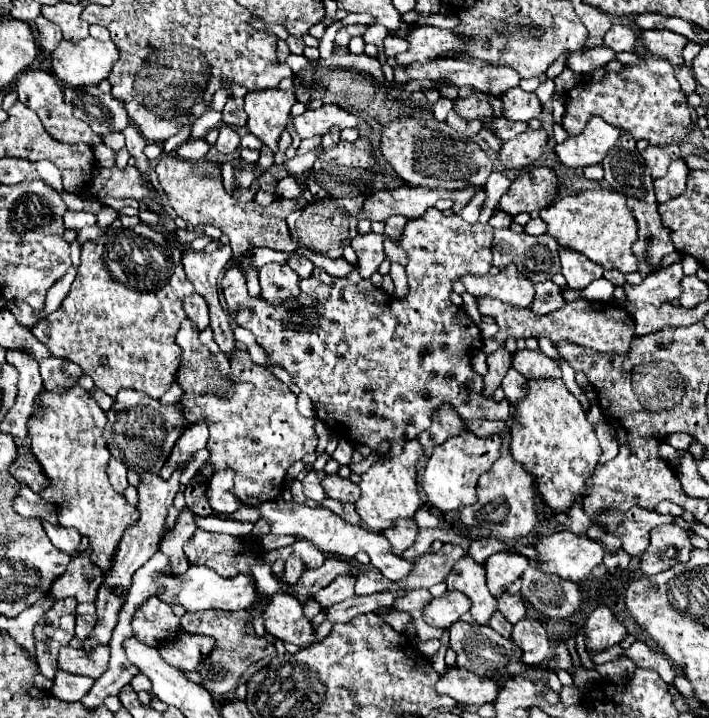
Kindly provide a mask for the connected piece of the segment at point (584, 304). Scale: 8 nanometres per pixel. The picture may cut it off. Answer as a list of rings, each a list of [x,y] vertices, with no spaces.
[[[475,297],[477,301],[477,307],[479,307],[479,313],[481,315],[491,315],[495,317],[497,325],[499,325],[499,333],[491,339],[485,339],[483,341],[483,353],[489,355],[493,353],[497,347],[503,345],[503,341],[507,337],[547,337],[549,341],[553,343],[559,343],[563,339],[569,339],[577,345],[583,345],[583,347],[591,347],[595,351],[601,351],[601,353],[625,353],[629,351],[629,343],[631,339],[635,337],[635,325],[633,325],[633,319],[627,311],[621,311],[617,309],[615,303],[611,301],[587,301],[587,299],[579,299],[579,301],[573,301],[573,303],[567,303],[563,309],[559,311],[553,311],[549,315],[535,315],[531,309],[519,309],[519,307],[507,307],[505,303],[499,303],[495,299],[489,299],[489,297]]]

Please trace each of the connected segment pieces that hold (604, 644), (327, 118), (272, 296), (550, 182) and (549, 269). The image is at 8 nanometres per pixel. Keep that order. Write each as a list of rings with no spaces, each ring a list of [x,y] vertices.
[[[599,605],[589,619],[585,621],[585,631],[589,633],[587,649],[591,653],[601,653],[605,649],[611,649],[613,645],[619,645],[629,633],[627,629],[617,621],[615,613],[607,605]]]
[[[323,105],[315,111],[307,109],[303,115],[293,117],[293,127],[295,133],[299,135],[299,139],[309,139],[315,135],[325,135],[333,125],[337,125],[339,129],[345,127],[357,127],[355,123],[355,115],[351,115],[349,111],[337,107],[337,105]]]
[[[267,263],[259,269],[259,285],[261,285],[261,297],[267,299],[273,307],[285,305],[289,299],[299,297],[299,275],[285,263]]]
[[[535,167],[519,175],[507,193],[501,197],[499,207],[507,215],[529,213],[533,209],[545,209],[557,199],[557,191],[561,187],[559,177],[549,167]]]
[[[495,229],[495,237],[493,237],[493,265],[495,267],[505,267],[507,263],[515,263],[517,269],[531,279],[533,283],[543,283],[549,281],[555,273],[559,273],[559,243],[555,237],[551,235],[539,235],[539,237],[531,237],[527,233],[513,233],[511,229]]]

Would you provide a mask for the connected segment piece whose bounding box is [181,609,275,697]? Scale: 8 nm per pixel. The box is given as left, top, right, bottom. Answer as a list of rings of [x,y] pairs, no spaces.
[[[207,609],[207,611],[201,611],[201,613],[185,613],[181,623],[183,623],[183,629],[187,629],[189,633],[211,635],[217,641],[211,657],[205,659],[199,667],[199,675],[203,677],[203,685],[207,687],[207,691],[211,691],[217,697],[223,697],[223,695],[231,693],[231,689],[239,685],[239,679],[247,671],[249,665],[253,665],[253,663],[257,663],[265,657],[271,657],[275,653],[275,647],[267,639],[255,635],[253,619],[251,619],[249,611]]]

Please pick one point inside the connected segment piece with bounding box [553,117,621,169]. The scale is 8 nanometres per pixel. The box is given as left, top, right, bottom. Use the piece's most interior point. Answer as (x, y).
(588, 148)

